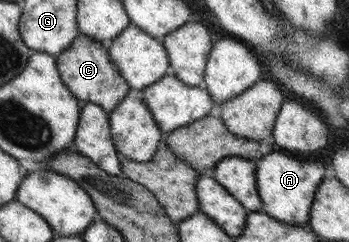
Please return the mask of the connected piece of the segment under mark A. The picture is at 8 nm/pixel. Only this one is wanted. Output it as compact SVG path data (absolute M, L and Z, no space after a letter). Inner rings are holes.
M273 148L266 150L257 165L257 187L268 216L290 226L308 225L312 219L312 209L318 186L330 175L330 168L322 159L300 158Z

